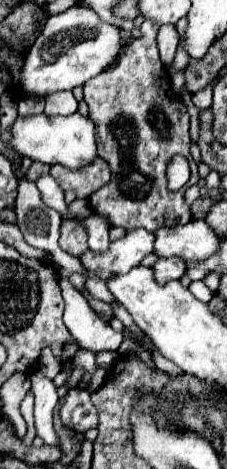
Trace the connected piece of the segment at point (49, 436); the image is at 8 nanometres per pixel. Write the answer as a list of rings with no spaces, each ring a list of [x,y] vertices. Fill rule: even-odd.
[[[34,372],[30,376],[30,380],[32,380],[32,392],[36,396],[36,404],[34,404],[36,432],[46,444],[60,446],[60,438],[52,426],[52,412],[54,412],[54,406],[58,402],[56,386],[42,372]]]

